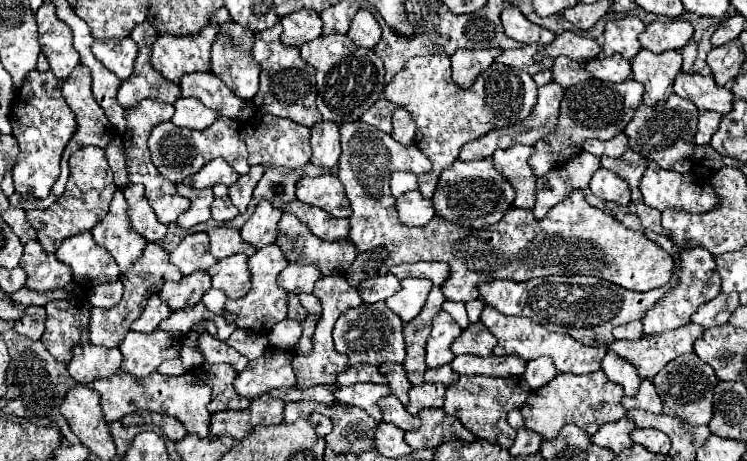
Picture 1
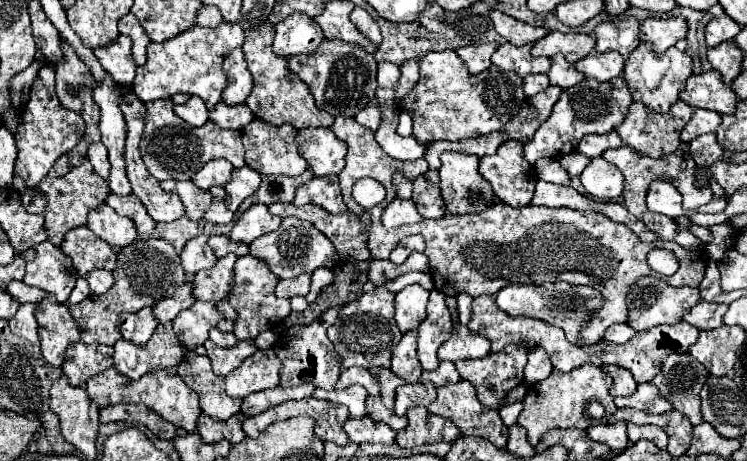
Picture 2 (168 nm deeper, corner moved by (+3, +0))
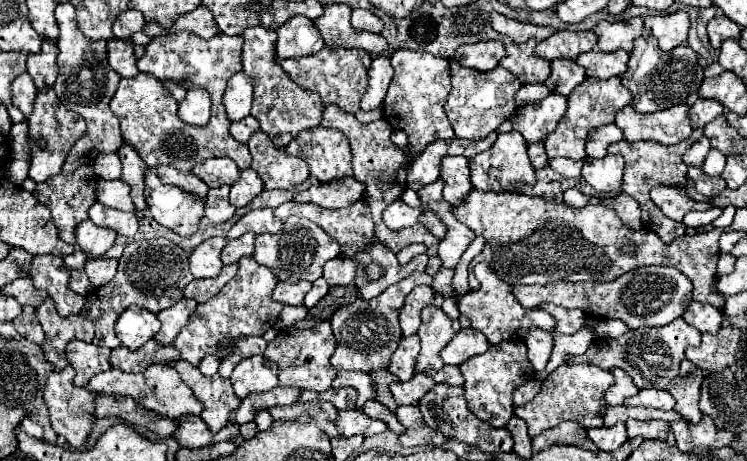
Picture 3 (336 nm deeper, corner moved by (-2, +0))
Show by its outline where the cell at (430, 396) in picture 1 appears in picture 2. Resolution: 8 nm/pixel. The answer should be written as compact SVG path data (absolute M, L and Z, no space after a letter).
M414 383L414 385L402 385L396 391L396 405L394 413L404 415L410 407L424 405L428 407L430 401L436 399L436 387L434 383Z

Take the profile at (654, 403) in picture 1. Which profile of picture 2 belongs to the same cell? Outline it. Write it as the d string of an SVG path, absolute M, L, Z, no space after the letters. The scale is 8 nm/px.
M642 383L638 385L636 393L630 395L630 397L616 397L614 399L616 407L634 407L634 409L640 409L640 411L646 411L646 413L664 413L666 405L660 397L660 391L654 387L654 383Z

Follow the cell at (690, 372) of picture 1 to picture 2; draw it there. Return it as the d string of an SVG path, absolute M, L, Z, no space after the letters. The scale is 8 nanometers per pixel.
M688 353L670 355L652 383L660 389L664 399L670 399L672 407L684 413L692 425L702 423L700 415L700 389L708 379L706 367Z

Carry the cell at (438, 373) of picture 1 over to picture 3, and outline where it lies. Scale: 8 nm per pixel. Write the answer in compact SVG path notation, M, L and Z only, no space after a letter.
M445 365L443 369L439 371L433 371L431 373L433 381L435 383L447 383L447 385L463 385L463 375L459 371L459 367L453 367L453 365Z

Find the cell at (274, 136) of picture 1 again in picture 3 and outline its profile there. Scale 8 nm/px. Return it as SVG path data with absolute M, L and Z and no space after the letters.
M257 131L247 143L253 155L253 169L265 183L265 189L295 189L309 177L309 167L303 159L291 157L285 149L277 149L263 131Z

